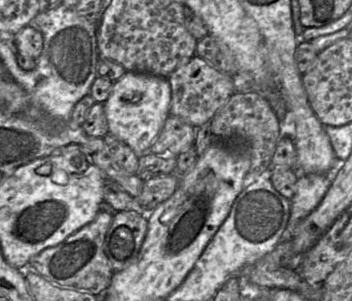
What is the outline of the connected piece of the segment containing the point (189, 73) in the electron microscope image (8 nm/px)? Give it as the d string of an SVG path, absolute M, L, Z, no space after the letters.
M194 55L172 72L167 80L171 86L170 115L180 118L196 129L208 124L235 91L233 79L229 75L198 55Z

